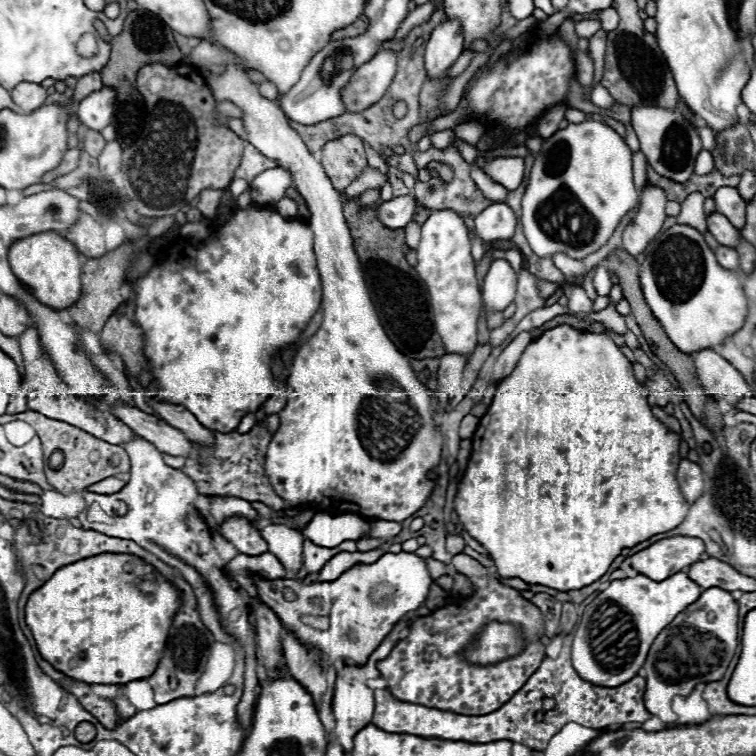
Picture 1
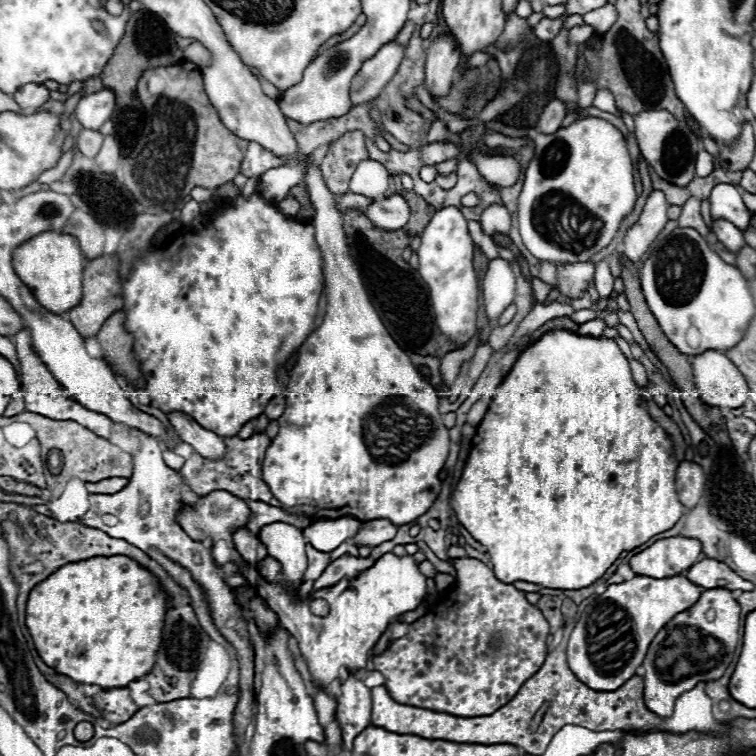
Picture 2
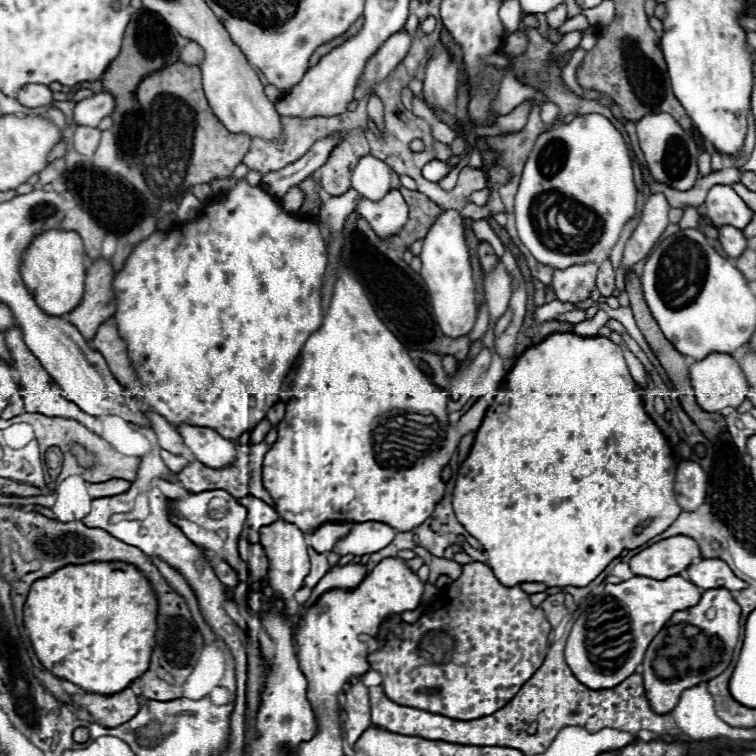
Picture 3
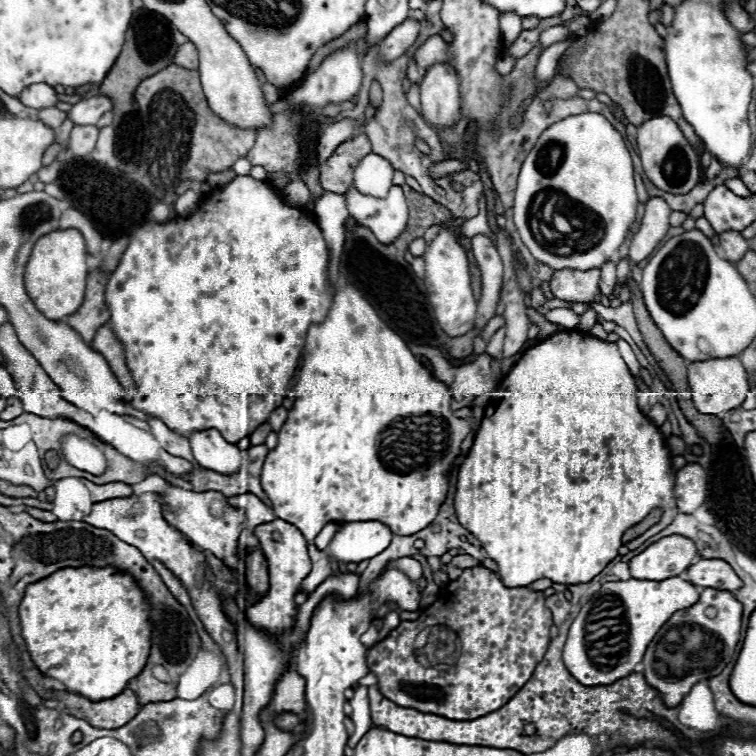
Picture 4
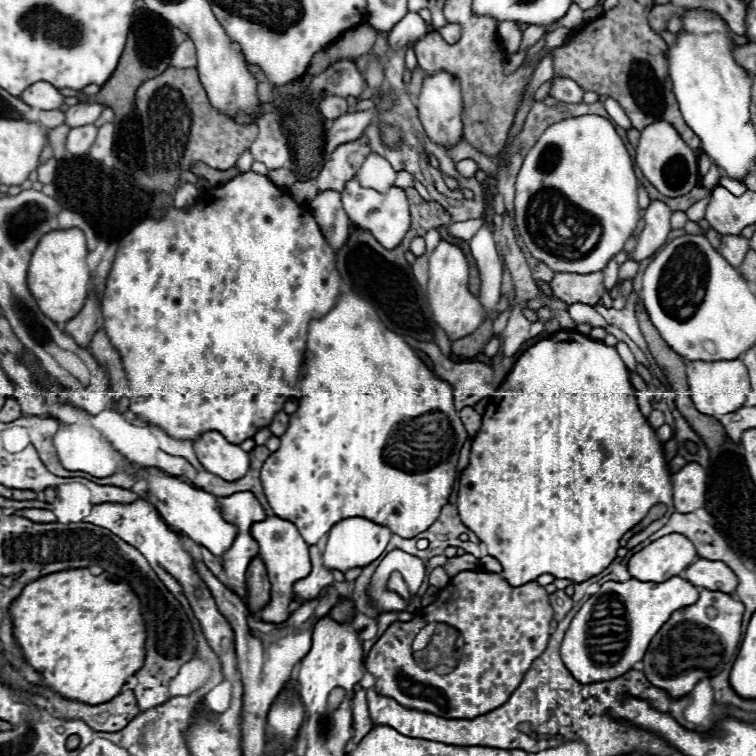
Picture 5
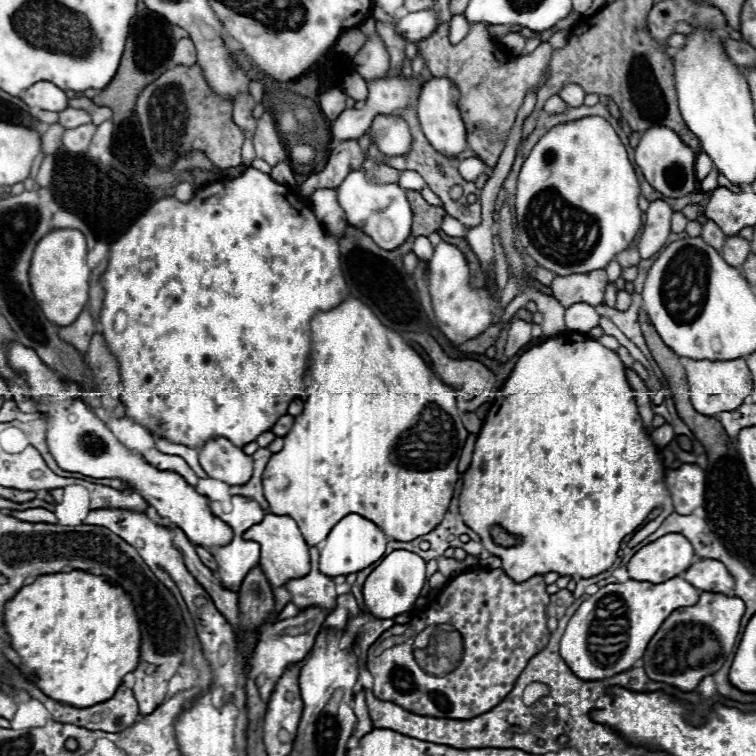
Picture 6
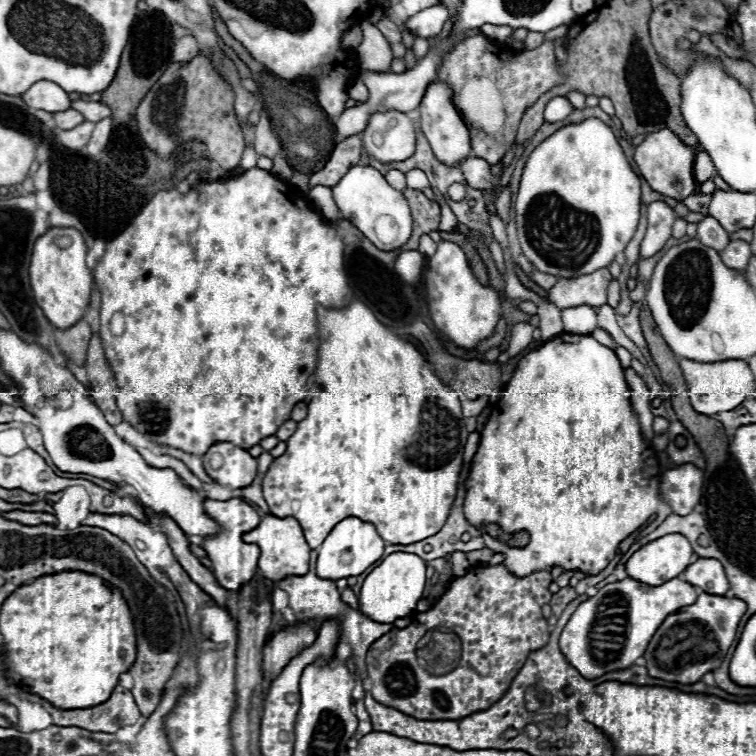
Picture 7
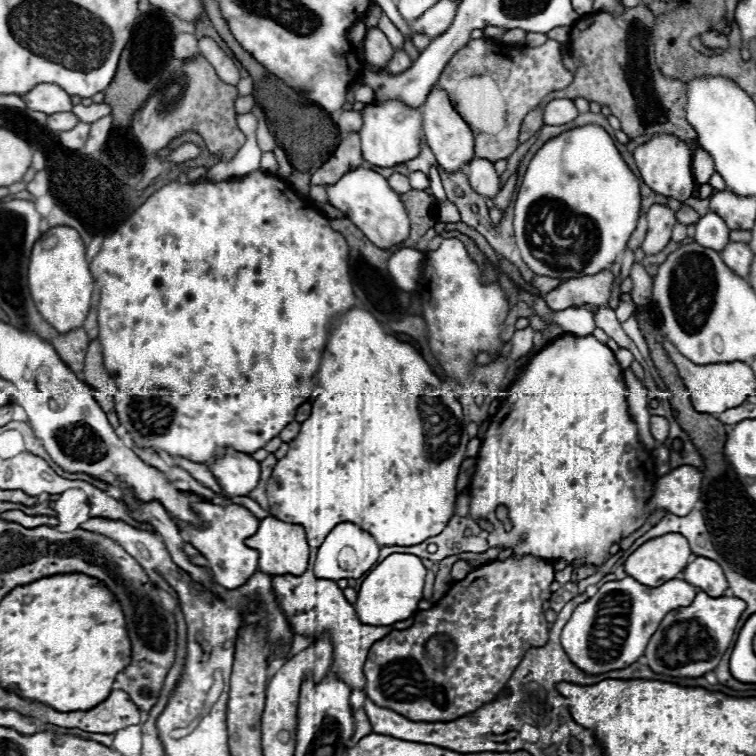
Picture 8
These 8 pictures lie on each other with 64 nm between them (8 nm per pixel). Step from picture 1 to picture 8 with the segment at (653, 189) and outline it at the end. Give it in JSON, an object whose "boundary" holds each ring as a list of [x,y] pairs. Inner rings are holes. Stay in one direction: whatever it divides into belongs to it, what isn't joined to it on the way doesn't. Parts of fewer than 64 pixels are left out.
{"boundary":[[[652,204],[648,210],[648,232],[642,242],[642,250],[646,256],[658,254],[670,242],[672,226],[676,224],[676,214],[668,206]]]}

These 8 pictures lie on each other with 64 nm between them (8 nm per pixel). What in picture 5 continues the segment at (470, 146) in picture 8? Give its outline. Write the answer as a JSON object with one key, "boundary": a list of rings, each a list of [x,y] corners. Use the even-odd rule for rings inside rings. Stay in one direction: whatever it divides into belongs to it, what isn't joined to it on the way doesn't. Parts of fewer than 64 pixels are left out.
{"boundary":[[[438,70],[436,74],[430,74],[428,78],[424,78],[422,92],[420,92],[416,106],[418,106],[420,120],[424,124],[426,134],[436,144],[440,144],[444,148],[452,148],[460,142],[460,138],[462,138],[462,120],[460,120],[462,96],[460,96],[460,84],[456,82],[456,78],[452,78],[452,74],[448,74],[446,70]]]}

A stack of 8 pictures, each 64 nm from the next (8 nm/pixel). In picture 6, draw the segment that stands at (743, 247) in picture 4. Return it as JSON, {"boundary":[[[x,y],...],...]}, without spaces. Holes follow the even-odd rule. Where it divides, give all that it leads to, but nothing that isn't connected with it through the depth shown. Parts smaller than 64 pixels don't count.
{"boundary":[[[730,236],[730,238],[726,238],[724,246],[720,248],[720,254],[722,254],[722,258],[724,258],[730,266],[740,268],[740,266],[746,262],[746,256],[750,254],[748,240],[738,238],[738,236]]]}

